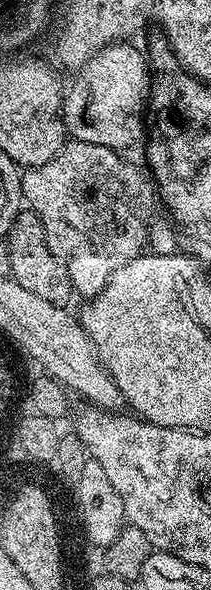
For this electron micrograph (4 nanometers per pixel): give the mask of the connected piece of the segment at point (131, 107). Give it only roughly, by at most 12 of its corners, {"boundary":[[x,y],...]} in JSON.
{"boundary":[[106,43],[63,97],[74,141],[129,151],[147,133],[151,65]]}

